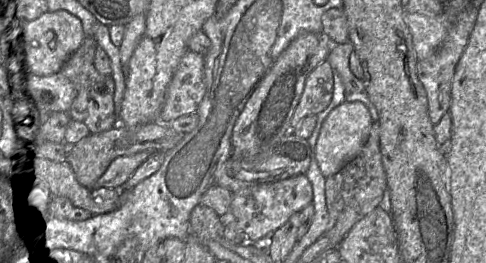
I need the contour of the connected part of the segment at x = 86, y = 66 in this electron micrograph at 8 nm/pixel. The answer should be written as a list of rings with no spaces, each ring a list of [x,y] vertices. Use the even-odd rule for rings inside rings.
[[[86,37],[82,45],[65,61],[60,72],[73,84],[75,97],[68,110],[70,120],[83,123],[90,134],[98,134],[117,125],[114,112],[114,81],[111,75],[101,75],[94,67],[98,45],[93,37]]]

